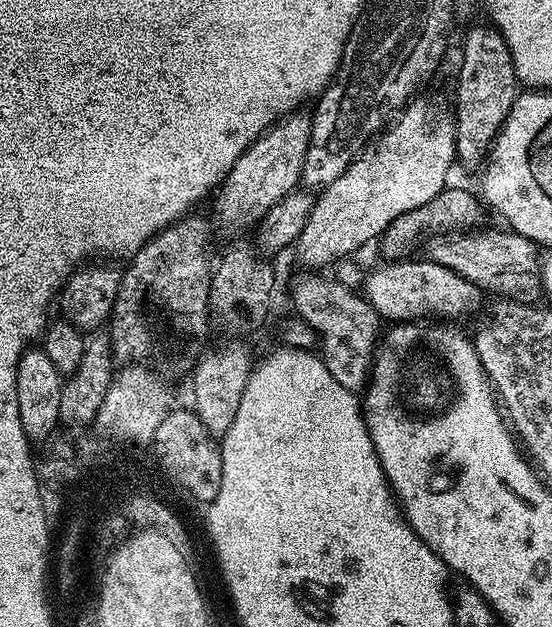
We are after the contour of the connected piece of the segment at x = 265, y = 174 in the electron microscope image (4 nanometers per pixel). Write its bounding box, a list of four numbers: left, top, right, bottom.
[215,111,312,229]

